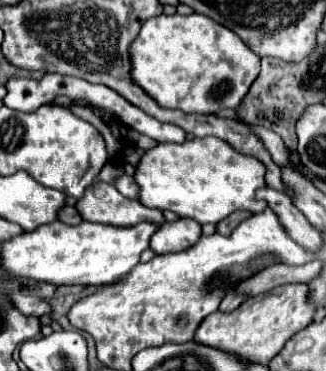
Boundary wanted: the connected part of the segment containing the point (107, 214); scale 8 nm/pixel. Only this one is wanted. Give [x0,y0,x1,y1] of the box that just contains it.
[75,180,165,226]

